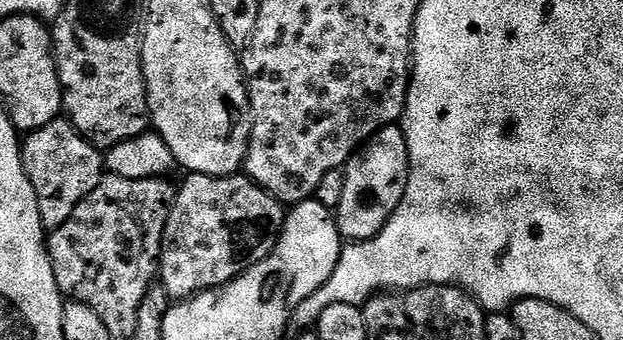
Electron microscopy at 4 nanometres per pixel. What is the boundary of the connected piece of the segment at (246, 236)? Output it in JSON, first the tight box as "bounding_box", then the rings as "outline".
{"bounding_box":[158,173,287,302],"outline":[[[192,173],[185,179],[187,181],[182,189],[180,185],[170,207],[162,240],[162,258],[158,260],[161,288],[175,302],[197,297],[205,289],[215,289],[217,285],[227,285],[250,266],[263,261],[276,247],[287,215],[281,201],[245,175],[209,177],[203,173]]]}

